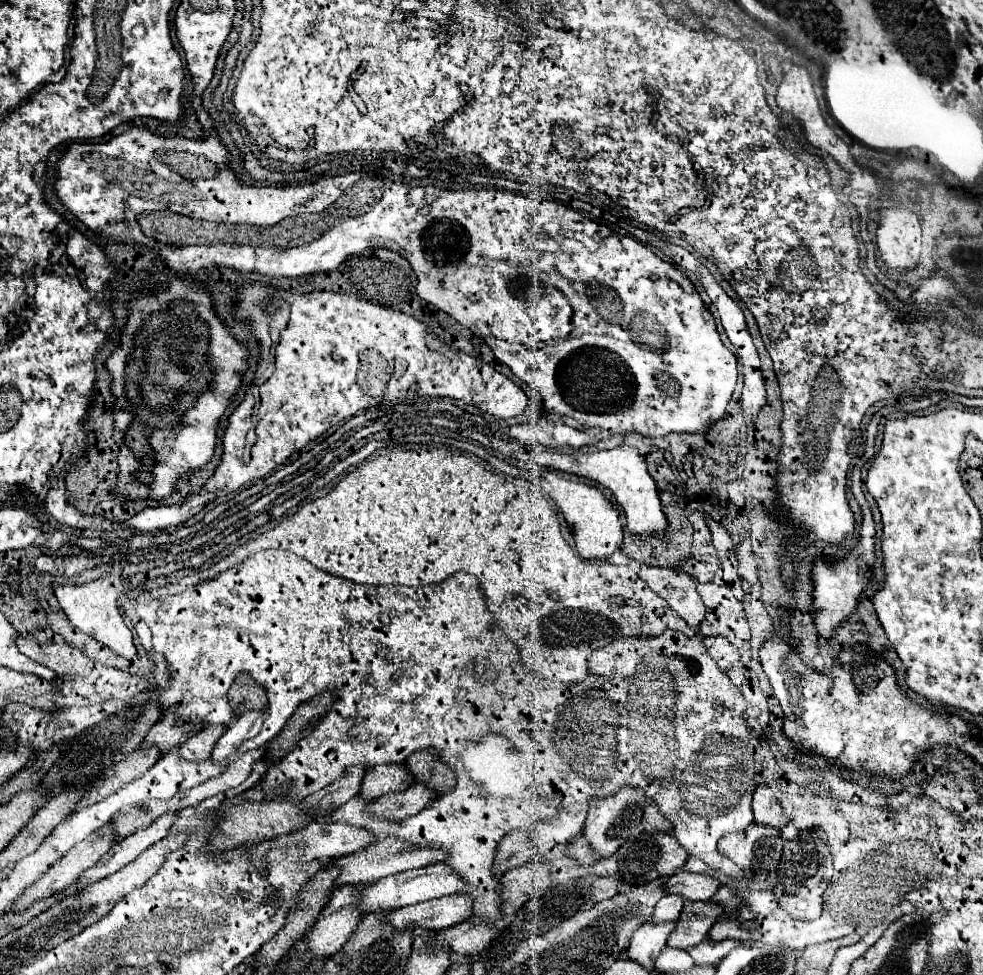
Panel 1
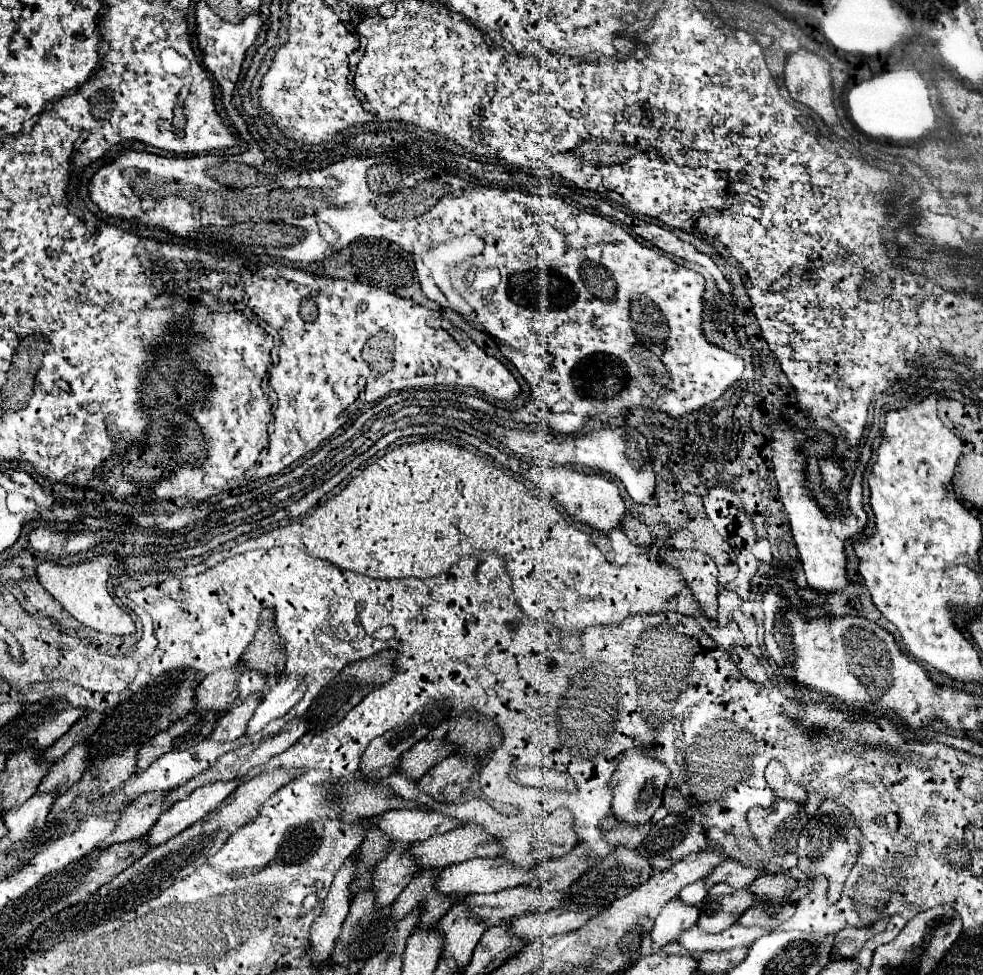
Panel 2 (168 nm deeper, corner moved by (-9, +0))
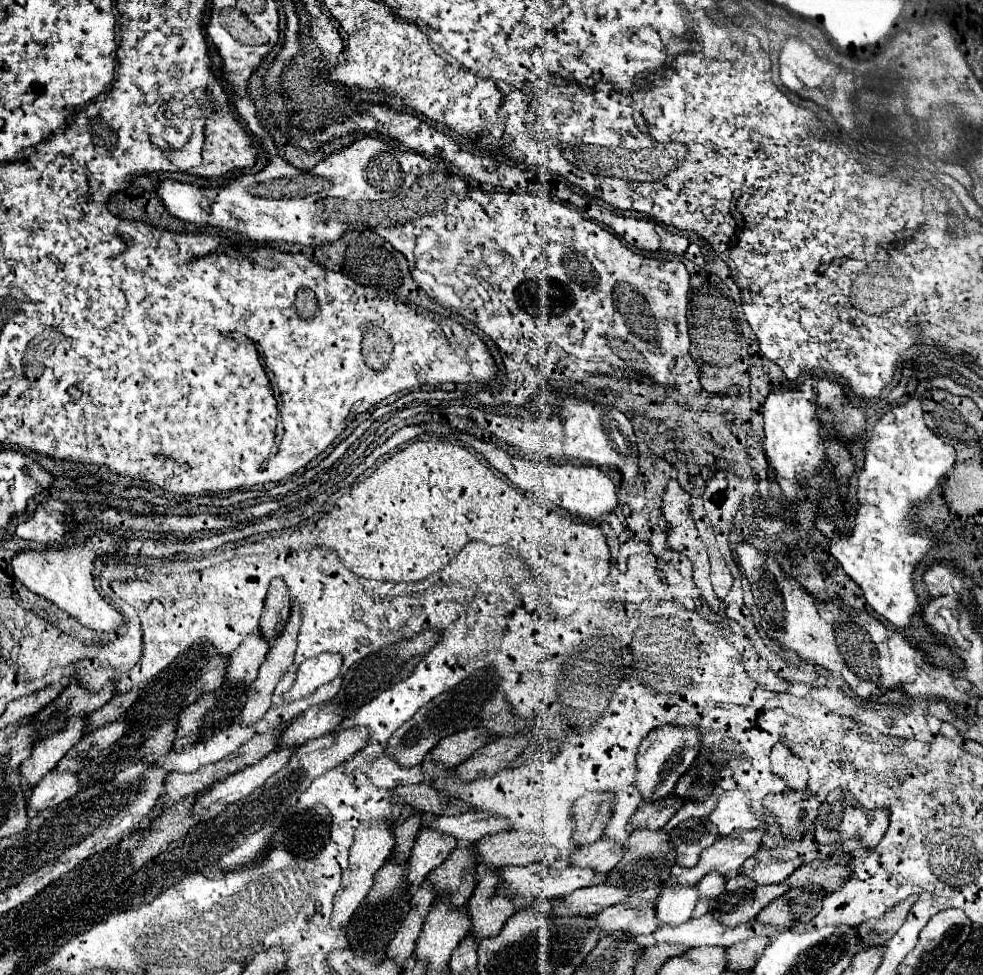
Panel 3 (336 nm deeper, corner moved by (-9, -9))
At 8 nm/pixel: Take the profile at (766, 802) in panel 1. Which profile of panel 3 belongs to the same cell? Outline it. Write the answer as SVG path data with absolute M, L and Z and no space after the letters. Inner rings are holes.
M777 743L771 751L771 771L773 775L785 779L787 789L793 791L807 789L807 779L809 779L807 769L803 767L803 763L799 763L799 759L791 755L791 751L783 743Z

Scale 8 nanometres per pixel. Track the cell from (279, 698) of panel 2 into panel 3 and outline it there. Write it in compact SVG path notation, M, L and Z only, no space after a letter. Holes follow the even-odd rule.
M321 653L313 659L303 661L297 667L297 677L293 687L281 697L281 703L293 703L297 699L309 697L315 689L335 679L339 675L339 667L341 659L335 653Z

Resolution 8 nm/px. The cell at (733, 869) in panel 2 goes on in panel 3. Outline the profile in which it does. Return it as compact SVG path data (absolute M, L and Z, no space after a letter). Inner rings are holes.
M761 849L743 863L741 875L749 875L757 885L771 885L785 881L799 865L801 861L777 861L767 849Z

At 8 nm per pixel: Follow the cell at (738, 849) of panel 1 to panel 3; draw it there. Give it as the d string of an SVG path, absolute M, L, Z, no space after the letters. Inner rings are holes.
M785 791L763 801L765 811L777 819L781 835L793 841L799 841L811 829L819 805L819 799L811 797L809 791Z

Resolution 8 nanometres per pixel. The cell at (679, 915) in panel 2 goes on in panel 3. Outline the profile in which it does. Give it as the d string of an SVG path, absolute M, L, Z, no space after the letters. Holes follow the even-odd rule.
M695 887L667 891L663 889L657 899L657 919L661 925L679 927L689 919L699 919L709 911L709 901L699 899Z

